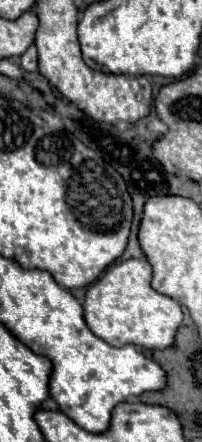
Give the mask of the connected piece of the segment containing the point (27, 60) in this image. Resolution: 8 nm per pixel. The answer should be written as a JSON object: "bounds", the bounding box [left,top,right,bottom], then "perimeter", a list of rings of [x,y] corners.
{"bounds":[17,44,37,72],"perimeter":[[[31,44],[17,62],[19,62],[19,66],[21,66],[23,70],[27,70],[27,72],[37,70],[37,48]]]}

